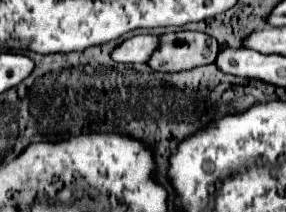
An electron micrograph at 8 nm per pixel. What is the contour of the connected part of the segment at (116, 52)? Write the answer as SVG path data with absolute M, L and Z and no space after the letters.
M136 35L116 45L110 57L116 63L146 63L148 55L152 55L152 51L156 49L156 43L158 43L156 35Z

